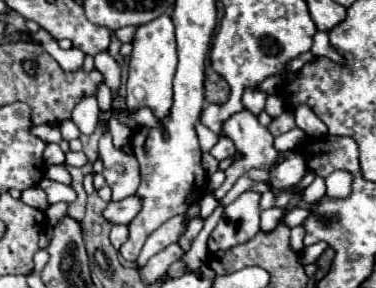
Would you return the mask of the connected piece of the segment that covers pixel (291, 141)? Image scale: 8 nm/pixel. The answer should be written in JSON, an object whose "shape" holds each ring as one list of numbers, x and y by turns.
{"shape":[[293,129,293,131,287,131,287,133,283,133,283,135,279,135,279,137,275,137,275,141,273,141,273,147,277,149,277,151,281,151,281,153,285,153,285,151,291,151,291,149,297,149,297,147,301,147,301,143,307,139,307,135,301,131,301,129]]}

